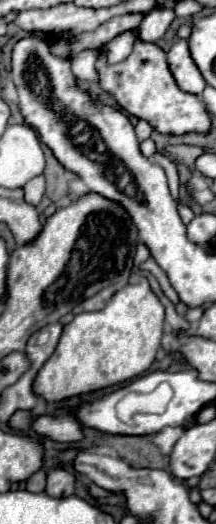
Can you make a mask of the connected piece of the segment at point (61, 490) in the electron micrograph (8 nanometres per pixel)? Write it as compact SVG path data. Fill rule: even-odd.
M51 470L47 474L47 488L45 494L53 496L53 498L61 498L61 496L71 496L75 490L75 476L65 472L65 470Z

